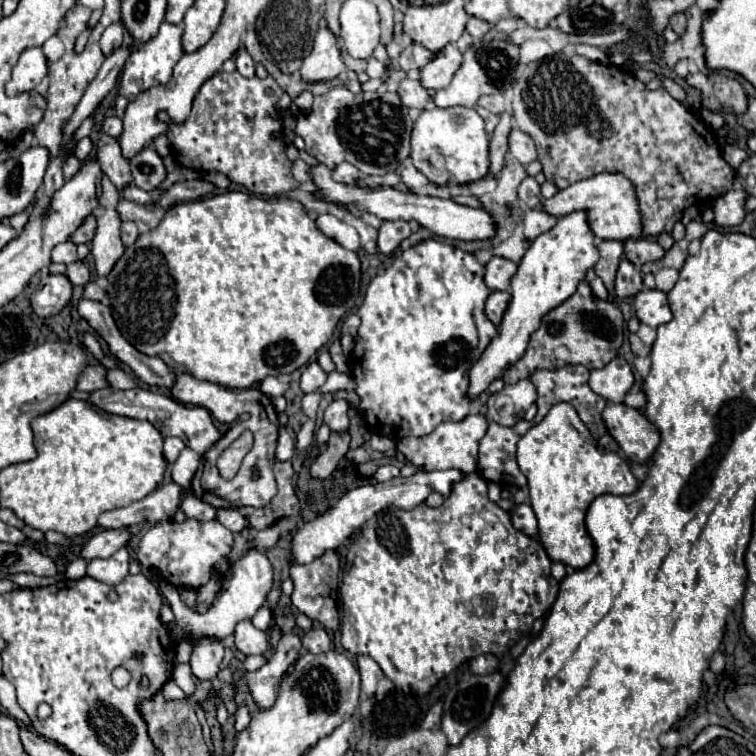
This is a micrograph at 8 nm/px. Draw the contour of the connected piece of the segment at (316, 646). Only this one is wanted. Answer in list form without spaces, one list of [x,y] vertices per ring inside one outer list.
[[[312,628],[312,630],[304,632],[302,644],[312,654],[322,654],[322,652],[330,650],[330,646],[332,646],[332,642],[330,642],[330,638],[328,638],[324,628]]]

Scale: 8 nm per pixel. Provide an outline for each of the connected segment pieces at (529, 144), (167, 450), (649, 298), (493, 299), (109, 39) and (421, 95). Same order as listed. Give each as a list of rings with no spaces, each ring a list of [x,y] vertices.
[[[514,128],[514,130],[510,132],[508,144],[510,144],[512,156],[514,156],[520,164],[526,166],[526,164],[530,164],[530,162],[536,160],[536,146],[534,146],[532,138],[530,138],[528,134],[520,132],[518,128]]]
[[[164,438],[164,456],[170,464],[176,462],[182,448],[184,448],[184,442],[180,438]]]
[[[644,288],[642,292],[638,292],[634,296],[634,310],[636,310],[638,320],[652,328],[658,328],[660,324],[666,324],[672,320],[666,294],[660,290]]]
[[[492,292],[486,300],[486,316],[498,326],[504,318],[504,312],[510,304],[510,294],[508,292]]]
[[[122,20],[110,24],[110,26],[104,30],[102,40],[100,40],[100,46],[102,46],[102,52],[104,52],[106,56],[122,44],[122,40],[124,40],[124,32],[126,32],[126,28],[122,26]]]
[[[406,78],[406,80],[400,82],[398,94],[400,94],[404,106],[408,106],[408,108],[420,108],[420,110],[428,104],[428,98],[430,98],[430,94],[422,86],[422,82],[420,80],[410,80],[410,78]]]

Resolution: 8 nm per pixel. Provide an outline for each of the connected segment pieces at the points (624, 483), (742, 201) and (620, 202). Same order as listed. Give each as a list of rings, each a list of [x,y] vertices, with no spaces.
[[[560,402],[518,442],[518,466],[528,478],[530,506],[538,518],[540,542],[552,560],[576,570],[592,564],[596,554],[584,524],[588,506],[602,494],[624,496],[638,488],[638,480],[628,462],[616,452],[606,452],[592,444],[592,438],[582,436],[578,426],[582,426],[582,422],[576,410],[568,402]]]
[[[740,186],[732,188],[714,202],[714,222],[718,226],[736,226],[744,220],[748,194]]]
[[[602,172],[592,178],[580,180],[568,188],[560,190],[556,196],[544,200],[542,210],[550,212],[556,218],[562,218],[574,210],[586,210],[590,228],[596,234],[596,238],[600,238],[600,240],[624,242],[628,238],[636,238],[636,240],[646,238],[646,234],[642,230],[642,218],[640,218],[640,210],[638,210],[638,198],[636,198],[634,184],[622,174]]]

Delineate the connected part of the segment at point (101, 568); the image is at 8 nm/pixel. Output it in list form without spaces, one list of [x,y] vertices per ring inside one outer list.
[[[120,548],[110,558],[96,558],[96,560],[88,562],[88,576],[96,578],[108,586],[120,584],[126,574],[128,574],[128,552],[126,552],[126,548]]]

